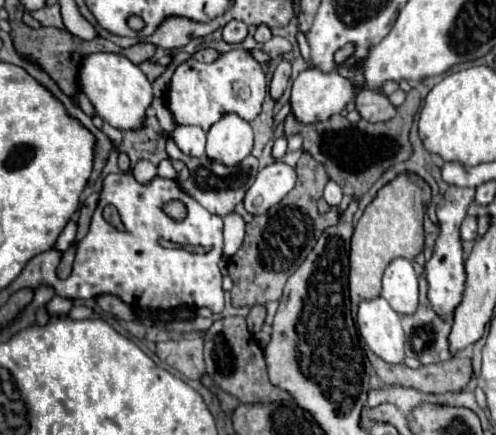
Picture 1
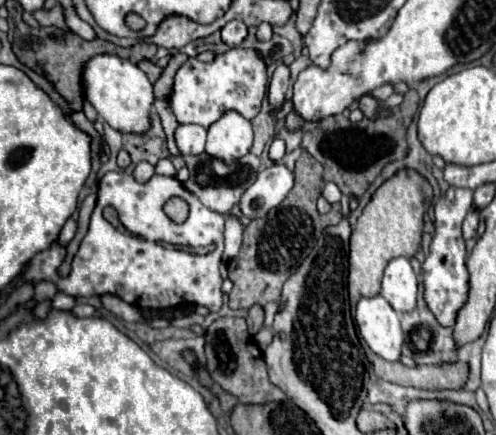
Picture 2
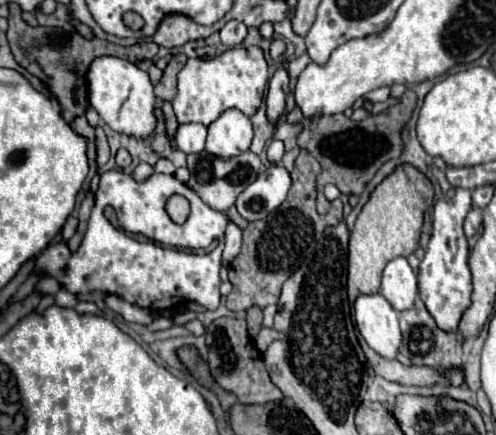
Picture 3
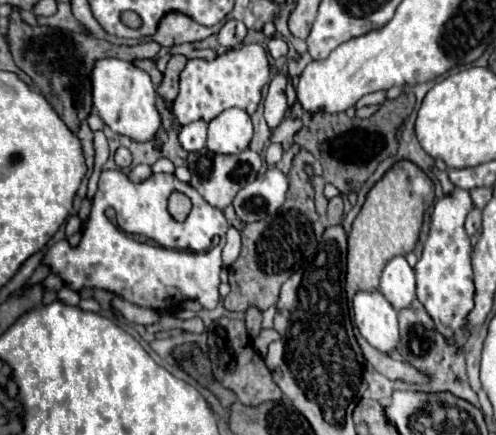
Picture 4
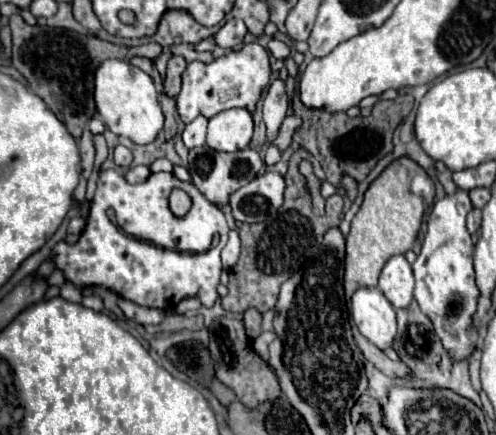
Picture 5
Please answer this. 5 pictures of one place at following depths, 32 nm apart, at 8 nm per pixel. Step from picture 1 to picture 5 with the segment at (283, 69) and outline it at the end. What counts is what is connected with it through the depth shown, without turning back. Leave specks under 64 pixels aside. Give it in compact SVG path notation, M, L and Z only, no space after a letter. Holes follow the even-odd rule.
M276 78L270 84L270 90L264 98L264 122L266 122L266 132L268 132L270 142L276 138L286 112L288 112L288 100L284 92L284 80Z

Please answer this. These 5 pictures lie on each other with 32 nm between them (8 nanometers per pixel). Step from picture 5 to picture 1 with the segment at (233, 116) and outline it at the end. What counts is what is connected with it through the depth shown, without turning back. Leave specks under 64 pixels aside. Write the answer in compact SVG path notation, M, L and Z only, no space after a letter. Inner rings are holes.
M236 114L222 116L208 130L206 156L228 168L238 166L252 152L252 128Z

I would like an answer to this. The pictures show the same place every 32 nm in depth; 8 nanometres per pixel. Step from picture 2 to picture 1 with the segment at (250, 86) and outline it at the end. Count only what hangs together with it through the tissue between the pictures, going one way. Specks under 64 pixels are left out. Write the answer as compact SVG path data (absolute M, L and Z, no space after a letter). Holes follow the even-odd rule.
M234 48L224 52L212 64L204 64L198 60L182 62L166 88L166 106L174 116L178 126L200 126L204 132L210 130L224 114L238 114L246 122L252 122L264 102L264 94L268 88L268 80L260 68L260 64L248 54L248 50Z

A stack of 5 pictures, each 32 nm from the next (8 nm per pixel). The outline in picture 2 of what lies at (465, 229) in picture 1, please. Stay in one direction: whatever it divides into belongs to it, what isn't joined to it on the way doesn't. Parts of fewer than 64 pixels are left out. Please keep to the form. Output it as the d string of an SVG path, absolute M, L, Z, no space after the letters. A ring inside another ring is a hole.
M470 212L466 218L464 218L464 224L462 224L462 234L466 240L474 238L476 236L476 228L478 228L478 220L480 216L476 212Z

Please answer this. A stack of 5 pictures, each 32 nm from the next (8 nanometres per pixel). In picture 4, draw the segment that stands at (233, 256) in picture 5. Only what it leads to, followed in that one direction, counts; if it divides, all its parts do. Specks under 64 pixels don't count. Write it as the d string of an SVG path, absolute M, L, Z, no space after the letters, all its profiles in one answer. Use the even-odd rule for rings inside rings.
M230 226L228 234L226 234L226 246L222 250L224 266L230 266L238 258L238 254L240 254L240 230Z

